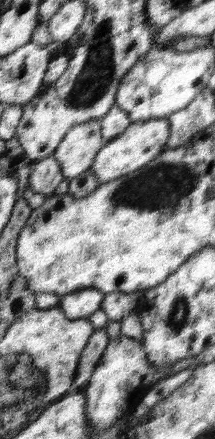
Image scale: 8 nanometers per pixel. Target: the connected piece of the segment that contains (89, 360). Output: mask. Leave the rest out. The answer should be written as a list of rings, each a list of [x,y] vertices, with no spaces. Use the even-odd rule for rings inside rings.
[[[106,328],[97,330],[83,354],[82,363],[79,366],[77,380],[75,380],[75,393],[85,392],[91,384],[93,374],[103,359],[109,347],[111,335]]]

